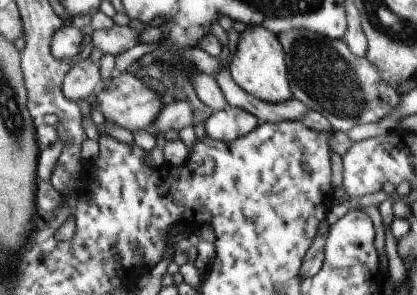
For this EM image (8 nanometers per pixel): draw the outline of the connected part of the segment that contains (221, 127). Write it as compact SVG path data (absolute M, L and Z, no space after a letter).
M242 108L214 112L206 122L206 134L216 141L233 142L260 127L260 120Z

